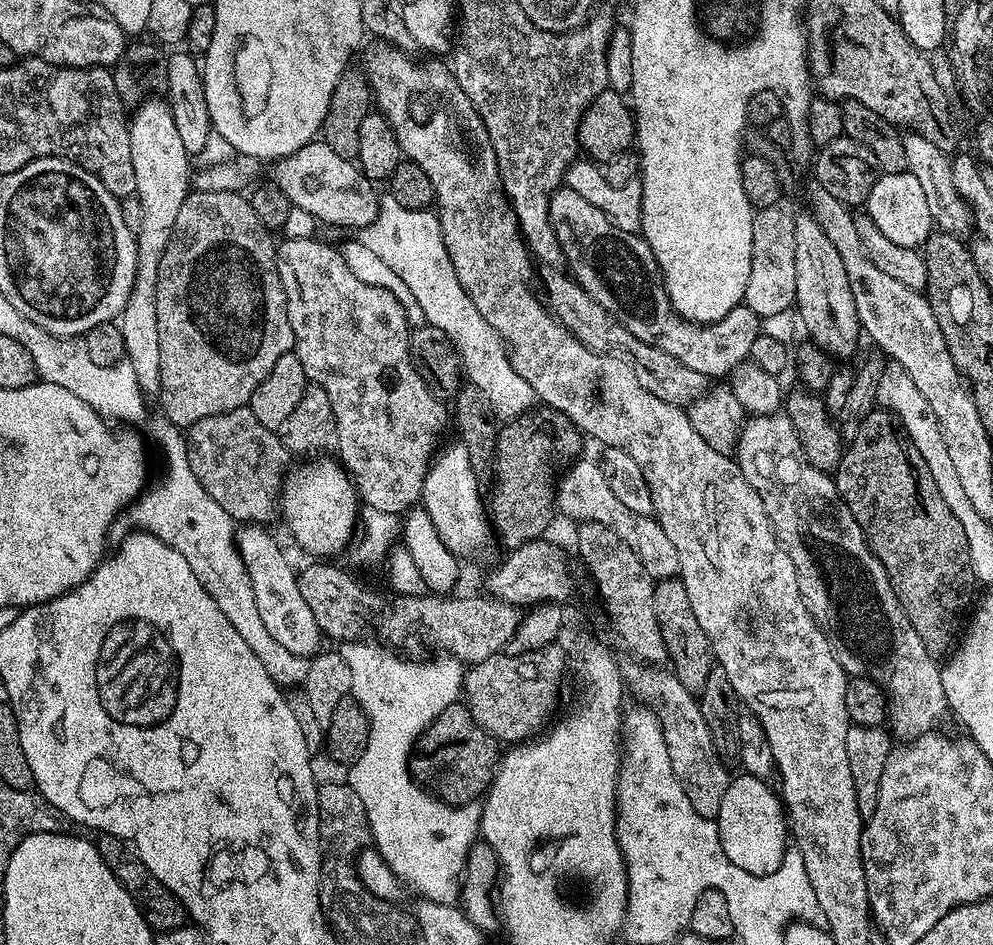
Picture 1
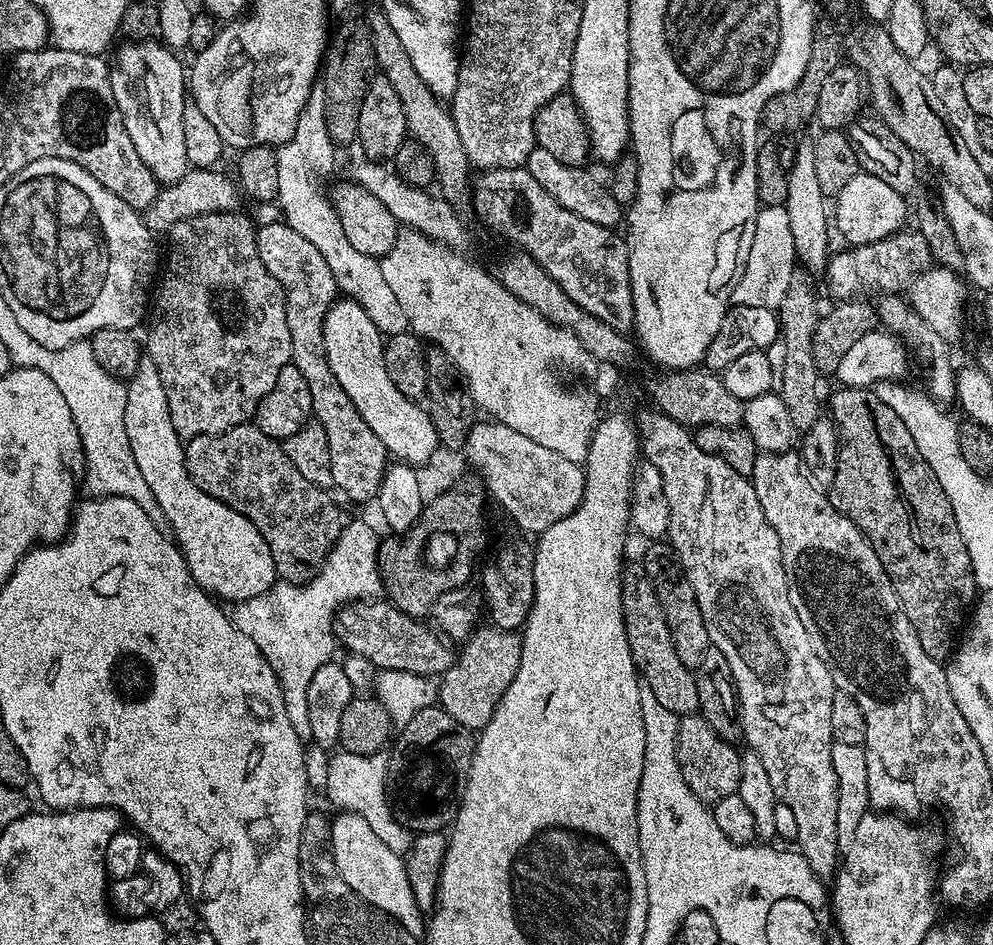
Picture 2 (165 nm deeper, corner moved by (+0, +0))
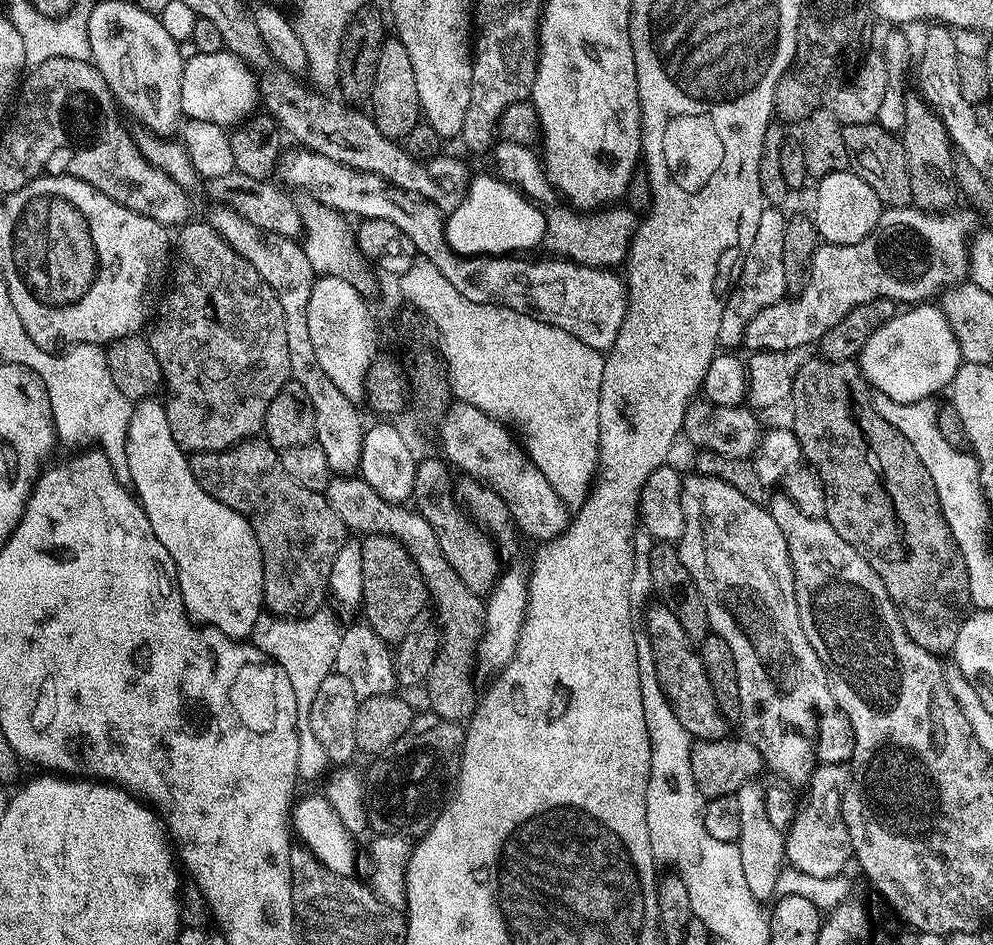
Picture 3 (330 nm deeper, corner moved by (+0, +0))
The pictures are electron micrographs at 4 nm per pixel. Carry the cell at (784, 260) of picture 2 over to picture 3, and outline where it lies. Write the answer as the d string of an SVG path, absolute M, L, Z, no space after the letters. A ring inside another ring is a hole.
M776 206L765 207L762 218L758 218L758 231L754 233L754 242L750 242L750 250L744 259L744 265L740 268L740 275L736 277L727 298L724 300L722 310L722 322L718 326L719 347L724 350L739 349L744 343L744 335L750 321L766 306L777 304L779 300L785 299L786 289L789 287L786 282L786 266L782 266L782 246L786 235L786 216L780 213L781 209Z

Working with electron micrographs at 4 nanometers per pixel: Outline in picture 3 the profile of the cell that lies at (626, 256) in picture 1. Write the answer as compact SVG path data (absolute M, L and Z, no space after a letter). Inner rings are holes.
M915 206L884 208L874 230L870 230L870 234L866 234L866 238L862 238L857 244L817 243L808 264L806 279L797 291L801 292L793 300L779 300L777 304L766 306L766 310L757 314L747 327L743 347L748 350L792 354L795 353L795 348L800 348L803 344L815 345L822 334L830 330L830 326L842 322L842 318L846 318L846 314L850 314L850 310L854 310L854 306L862 302L883 296L897 302L928 302L939 297L945 290L965 283L970 276L972 216L968 212L956 211L923 212Z

